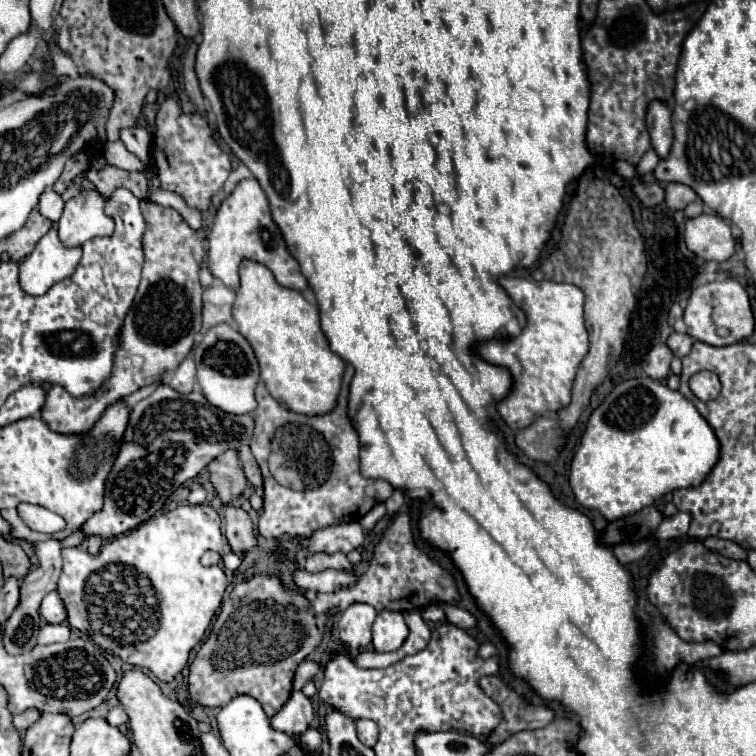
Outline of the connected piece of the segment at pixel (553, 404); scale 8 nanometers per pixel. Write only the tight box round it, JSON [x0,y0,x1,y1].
[477,276,589,428]

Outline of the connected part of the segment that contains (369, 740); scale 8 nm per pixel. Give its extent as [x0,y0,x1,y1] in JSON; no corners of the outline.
[357,720,377,746]

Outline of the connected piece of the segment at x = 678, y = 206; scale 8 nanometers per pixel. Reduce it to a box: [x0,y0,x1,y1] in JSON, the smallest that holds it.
[665,182,697,210]

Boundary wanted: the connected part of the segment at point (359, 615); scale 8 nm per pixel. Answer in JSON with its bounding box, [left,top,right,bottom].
[339,604,377,648]

